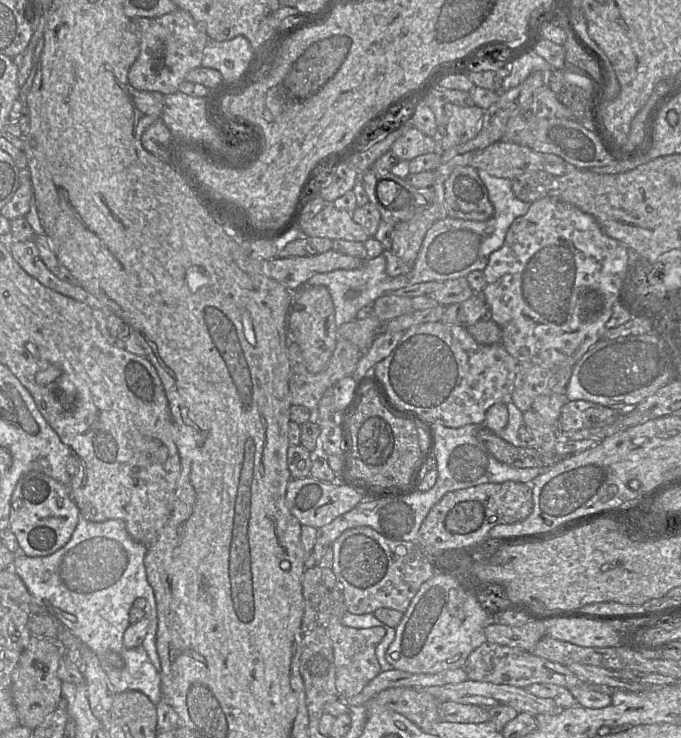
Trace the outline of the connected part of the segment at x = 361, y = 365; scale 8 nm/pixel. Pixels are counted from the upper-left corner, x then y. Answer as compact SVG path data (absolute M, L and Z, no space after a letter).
M380 332L366 353L363 353L357 367L351 377L354 378L355 384L363 382L373 375L375 366L387 358L396 348L405 332Z

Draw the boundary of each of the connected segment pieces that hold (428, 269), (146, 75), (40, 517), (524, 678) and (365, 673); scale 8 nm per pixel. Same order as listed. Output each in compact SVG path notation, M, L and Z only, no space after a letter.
M476 169L485 184L489 200L494 207L493 216L483 222L456 219L447 216L435 222L426 232L417 259L407 274L410 284L466 278L473 271L487 267L491 253L500 249L512 223L525 215L531 204L517 198L512 190L512 180L488 174Z
M182 9L160 17L131 20L140 40L140 54L128 72L130 85L140 91L176 93L187 73L201 66L208 35L191 14Z
M29 471L18 480L11 497L9 529L26 556L49 556L64 547L79 518L80 510L71 498L69 486L38 471Z
M489 641L484 642L467 657L463 667L468 680L490 682L525 688L534 683L551 683L567 689L586 683L575 676L568 668L560 663L534 655L531 652L500 645Z
M341 608L341 613L334 615L325 625L331 640L336 670L336 689L340 700L347 700L359 694L363 688L380 674L381 668L375 650L385 636L382 627L352 628L341 623L341 617L347 610Z

